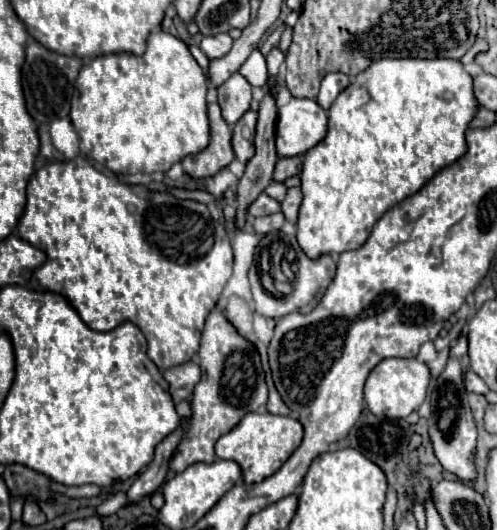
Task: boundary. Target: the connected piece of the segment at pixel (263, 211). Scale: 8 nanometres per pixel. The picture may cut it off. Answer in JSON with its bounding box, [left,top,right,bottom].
[247,194,281,216]

